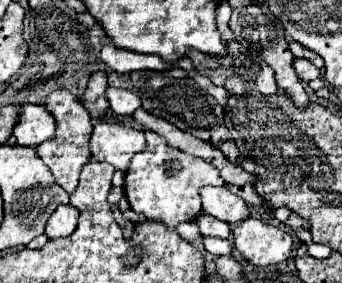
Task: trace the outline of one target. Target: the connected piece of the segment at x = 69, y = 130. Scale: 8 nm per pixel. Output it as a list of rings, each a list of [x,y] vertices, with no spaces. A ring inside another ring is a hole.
[[[65,89],[49,93],[43,99],[43,107],[53,115],[53,119],[57,123],[57,129],[55,129],[55,137],[53,139],[49,139],[49,141],[45,141],[45,143],[41,143],[37,147],[37,155],[51,169],[55,181],[67,193],[73,193],[77,189],[77,183],[79,183],[81,167],[91,159],[91,151],[89,151],[89,135],[91,135],[91,129],[93,129],[91,117],[85,111],[85,107],[81,105],[81,101],[73,93],[69,93]]]

